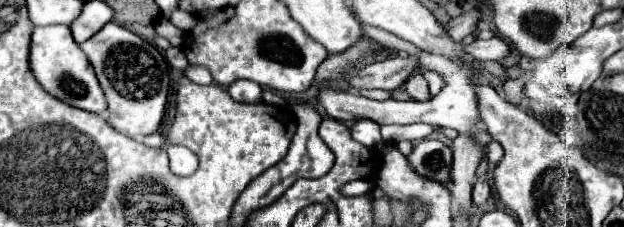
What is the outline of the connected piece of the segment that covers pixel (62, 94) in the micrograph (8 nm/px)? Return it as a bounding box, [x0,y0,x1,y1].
[30,26,106,114]

